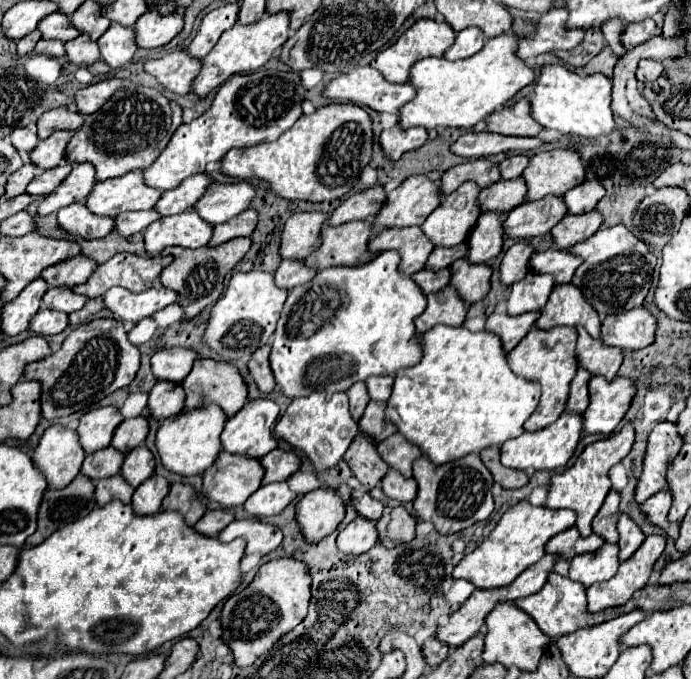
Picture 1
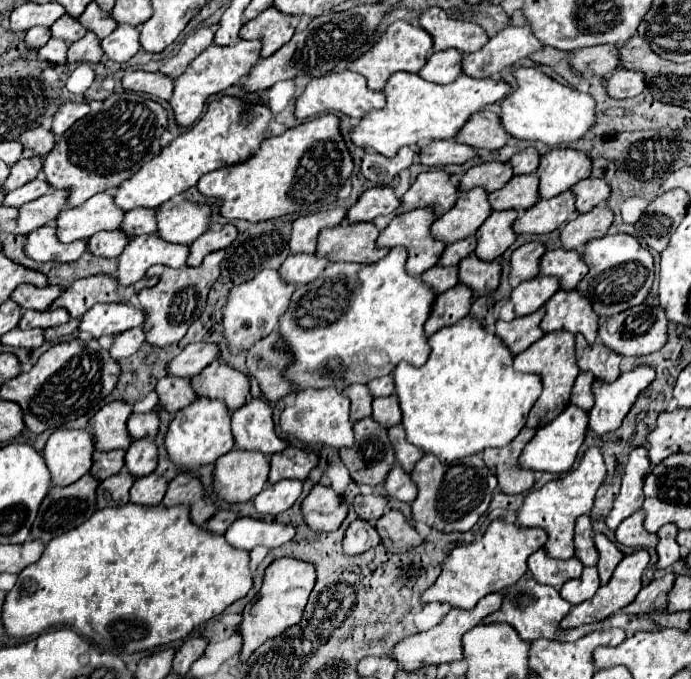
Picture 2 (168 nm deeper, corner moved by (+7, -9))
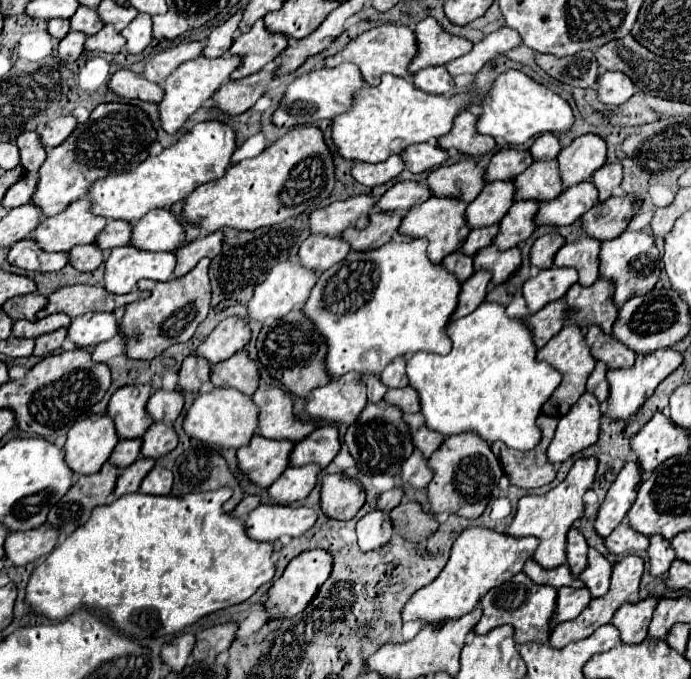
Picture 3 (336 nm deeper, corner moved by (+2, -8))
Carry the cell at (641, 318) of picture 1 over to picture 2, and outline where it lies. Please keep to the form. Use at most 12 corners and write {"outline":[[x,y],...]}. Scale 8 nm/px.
{"outline":[[661,307],[603,317],[599,339],[623,357],[667,343]]}

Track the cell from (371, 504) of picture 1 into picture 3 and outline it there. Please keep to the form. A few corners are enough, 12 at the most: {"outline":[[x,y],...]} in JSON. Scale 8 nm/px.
{"outline":[[400,486],[382,492],[376,508],[388,514],[400,504]]}

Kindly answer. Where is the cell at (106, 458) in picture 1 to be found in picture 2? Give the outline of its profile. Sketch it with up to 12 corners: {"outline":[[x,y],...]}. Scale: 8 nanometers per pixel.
{"outline":[[123,449],[95,451],[89,475],[103,481],[123,469]]}

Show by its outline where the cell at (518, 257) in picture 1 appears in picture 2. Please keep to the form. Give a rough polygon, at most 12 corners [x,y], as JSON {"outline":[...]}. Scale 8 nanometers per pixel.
{"outline":[[525,243],[511,255],[509,279],[539,273],[545,247]]}

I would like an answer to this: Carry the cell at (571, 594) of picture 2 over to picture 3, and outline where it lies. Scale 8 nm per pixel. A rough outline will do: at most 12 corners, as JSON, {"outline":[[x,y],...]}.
{"outline":[[560,588],[552,628],[576,618],[590,602],[586,588]]}

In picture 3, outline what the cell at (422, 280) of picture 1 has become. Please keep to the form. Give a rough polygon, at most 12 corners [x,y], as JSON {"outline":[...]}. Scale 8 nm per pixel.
{"outline":[[456,250],[442,260],[444,268],[466,282],[474,274],[474,256]]}

